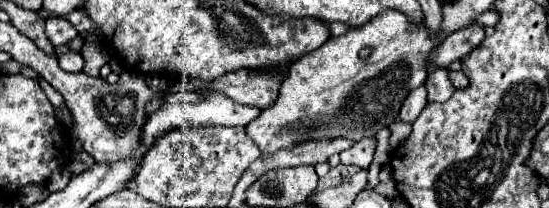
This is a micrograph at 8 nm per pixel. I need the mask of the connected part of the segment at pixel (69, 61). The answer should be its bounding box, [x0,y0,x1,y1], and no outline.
[57,51,83,73]

